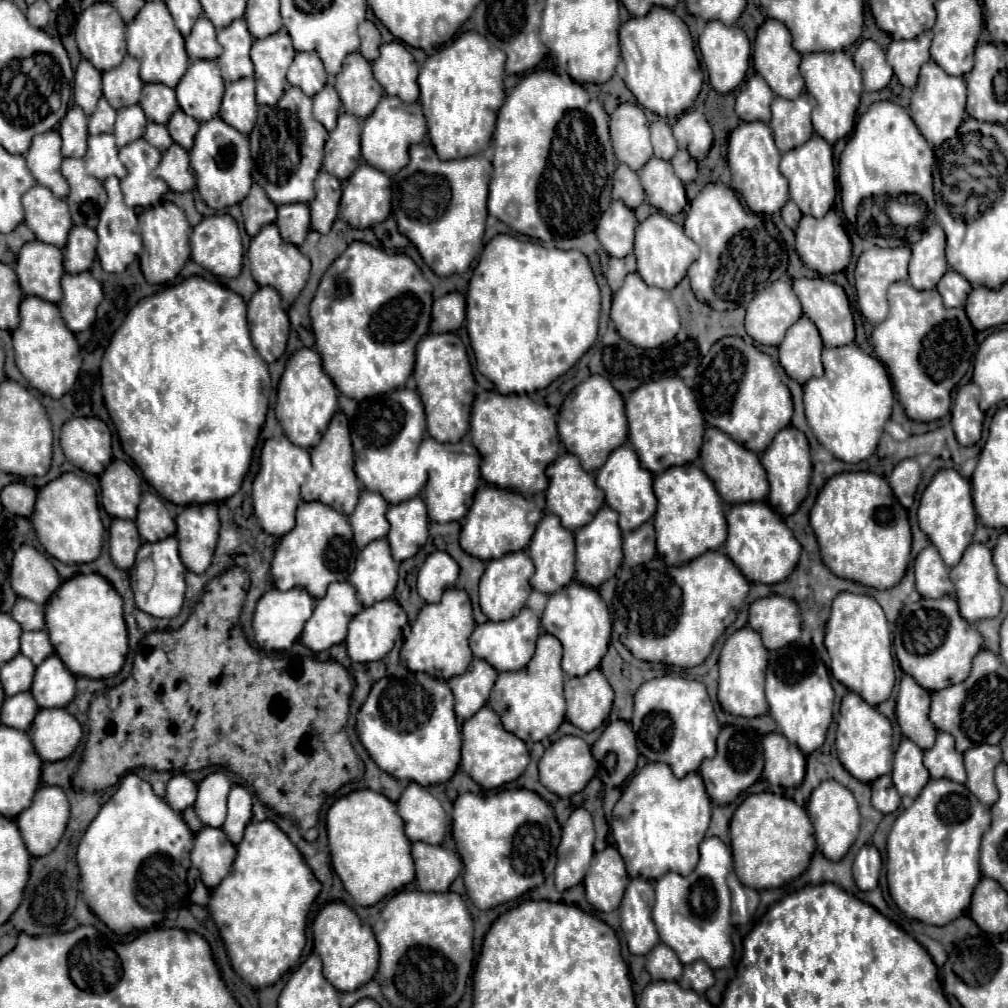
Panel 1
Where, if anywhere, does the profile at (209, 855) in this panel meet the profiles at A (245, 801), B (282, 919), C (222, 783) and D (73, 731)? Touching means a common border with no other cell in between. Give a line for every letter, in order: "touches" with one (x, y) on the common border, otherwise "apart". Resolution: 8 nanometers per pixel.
A: touches (228, 837)
B: touches (229, 871)
C: touches (212, 825)
D: apart

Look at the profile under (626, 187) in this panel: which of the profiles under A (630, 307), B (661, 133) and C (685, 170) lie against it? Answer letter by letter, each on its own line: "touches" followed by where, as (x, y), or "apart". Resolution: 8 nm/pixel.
A: apart
B: apart
C: apart

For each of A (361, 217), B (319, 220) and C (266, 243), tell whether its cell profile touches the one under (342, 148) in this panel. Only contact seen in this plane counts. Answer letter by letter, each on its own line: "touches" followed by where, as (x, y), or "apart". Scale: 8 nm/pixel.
A: touches (352, 172)
B: touches (331, 174)
C: apart

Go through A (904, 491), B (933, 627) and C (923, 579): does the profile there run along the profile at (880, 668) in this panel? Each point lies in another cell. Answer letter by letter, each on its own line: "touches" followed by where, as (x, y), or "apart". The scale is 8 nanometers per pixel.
A: apart
B: touches (892, 641)
C: apart

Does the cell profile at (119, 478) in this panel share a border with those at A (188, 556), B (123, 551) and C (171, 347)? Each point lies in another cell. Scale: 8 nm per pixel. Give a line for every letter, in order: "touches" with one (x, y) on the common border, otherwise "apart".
A: apart
B: touches (122, 518)
C: touches (138, 471)

